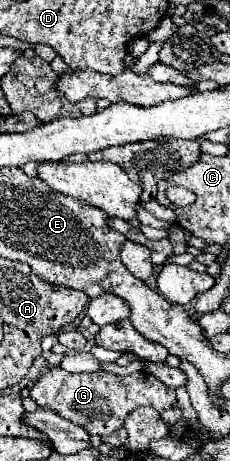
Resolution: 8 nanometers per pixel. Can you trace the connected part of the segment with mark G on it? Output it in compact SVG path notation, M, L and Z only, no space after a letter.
M61 367L49 369L33 387L31 397L43 409L51 409L75 425L81 425L87 433L109 436L125 425L125 417L137 407L153 407L165 411L175 403L175 389L163 385L157 377L147 373L133 373L119 377L113 373L67 373Z

